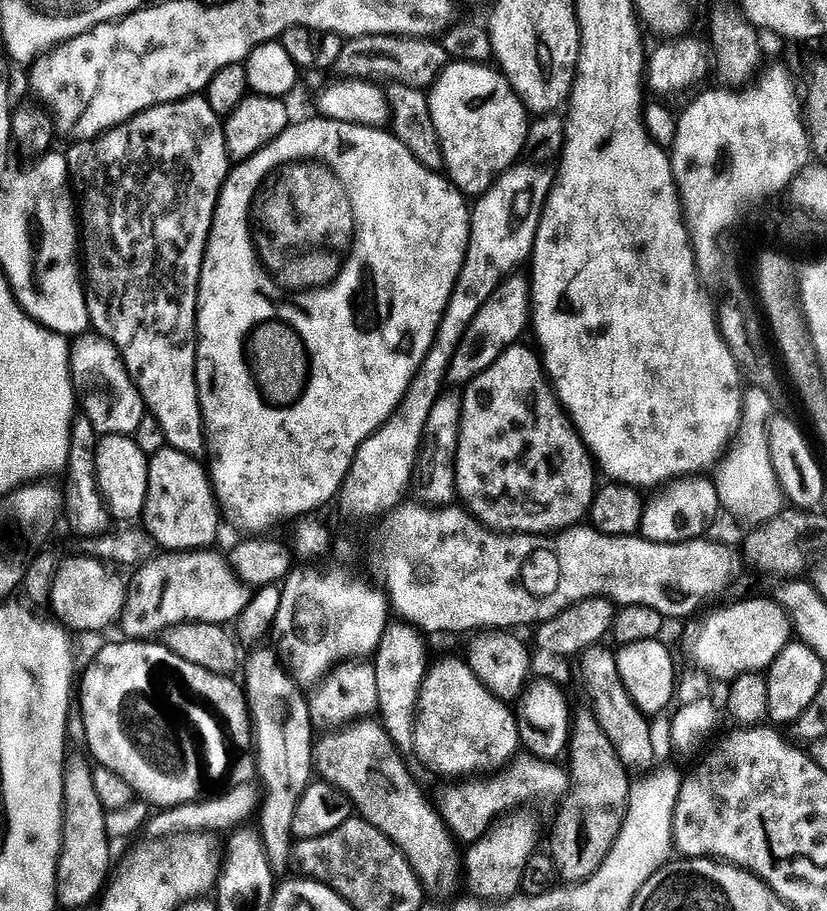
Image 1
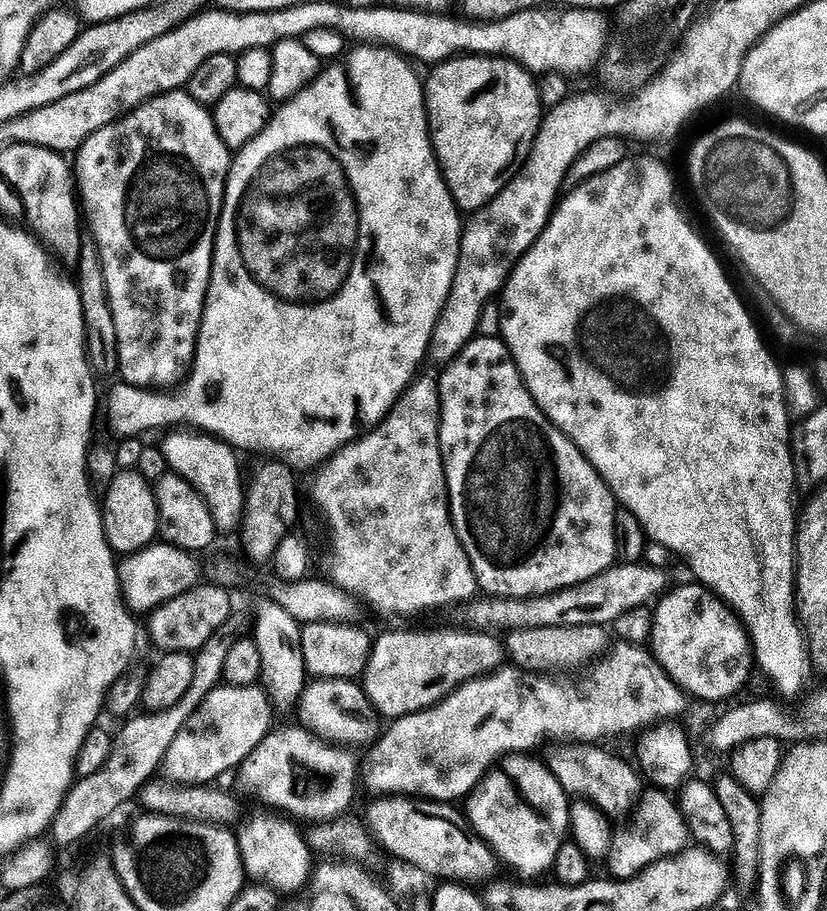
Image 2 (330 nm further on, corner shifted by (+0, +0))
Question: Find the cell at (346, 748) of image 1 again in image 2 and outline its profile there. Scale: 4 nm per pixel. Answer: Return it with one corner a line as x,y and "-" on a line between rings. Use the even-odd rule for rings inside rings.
313,679
304,685
298,699
300,705
299,723
308,731
329,744
341,746
371,745
381,735
381,721
374,711
363,687
355,679
325,680

